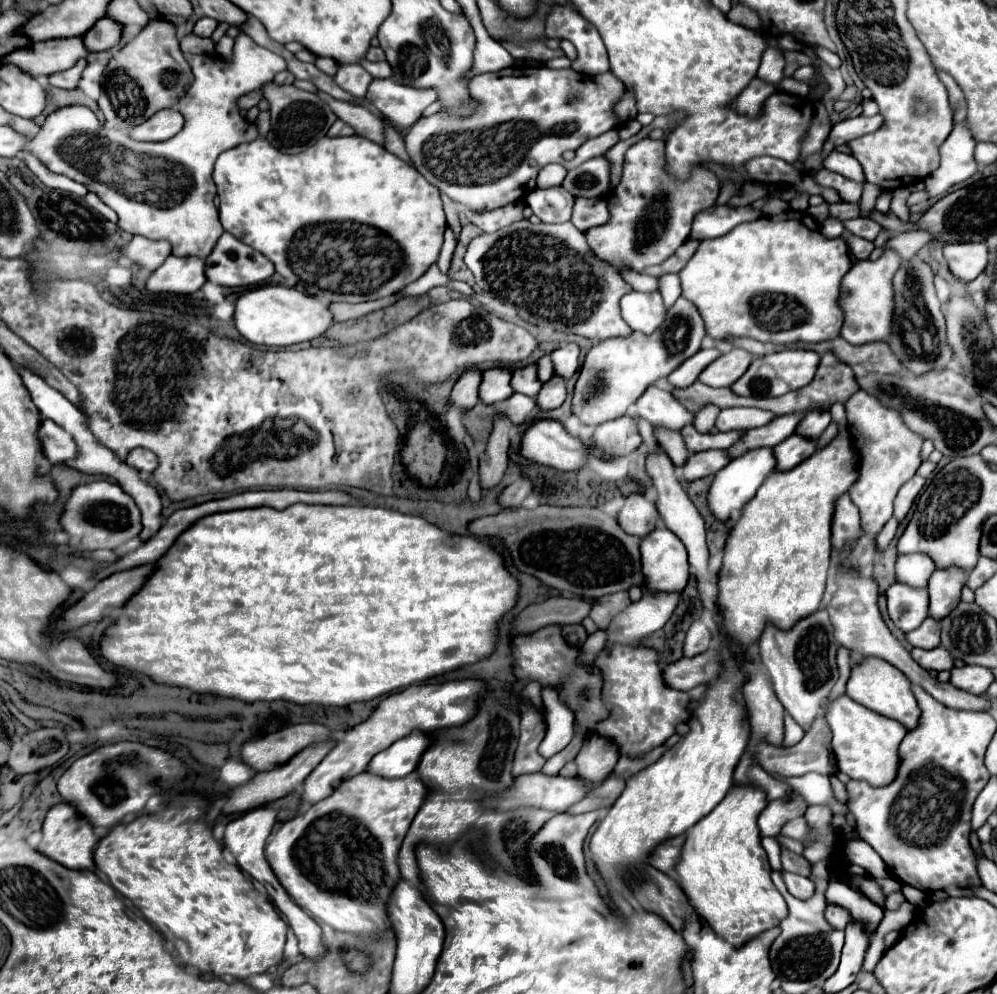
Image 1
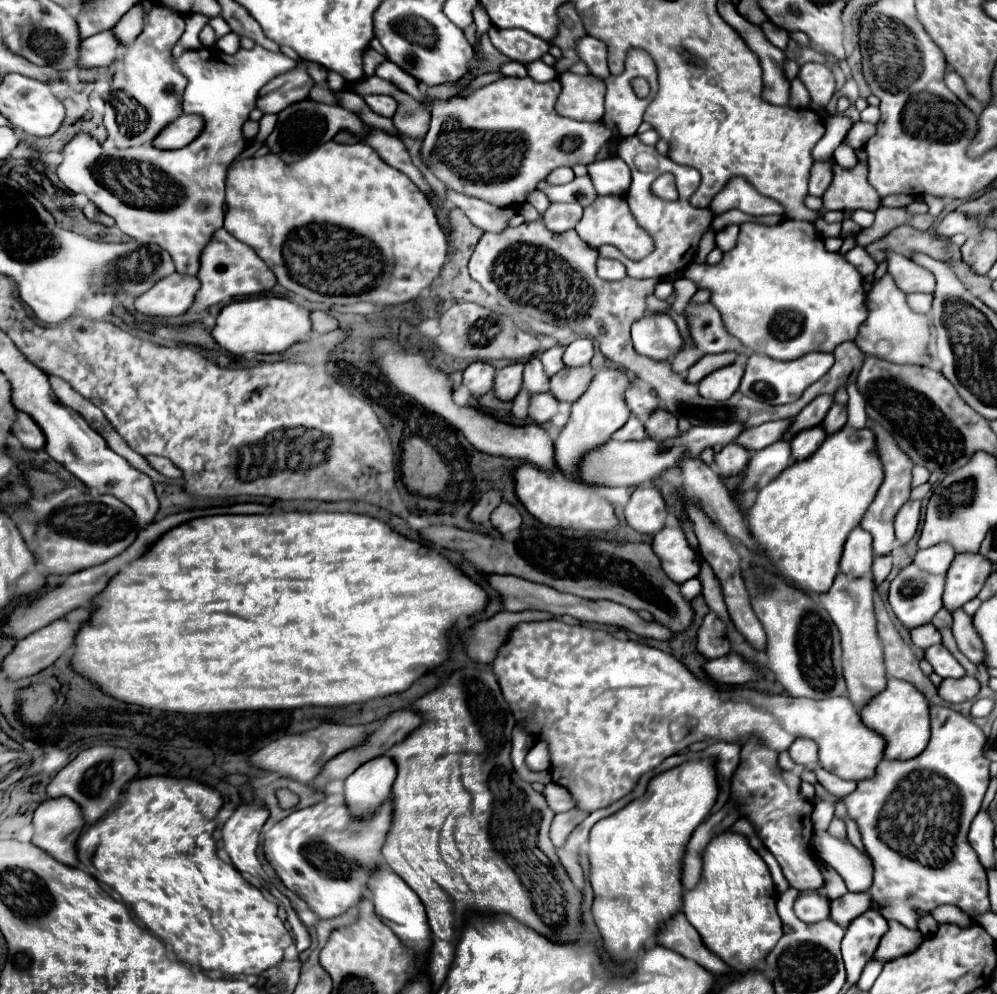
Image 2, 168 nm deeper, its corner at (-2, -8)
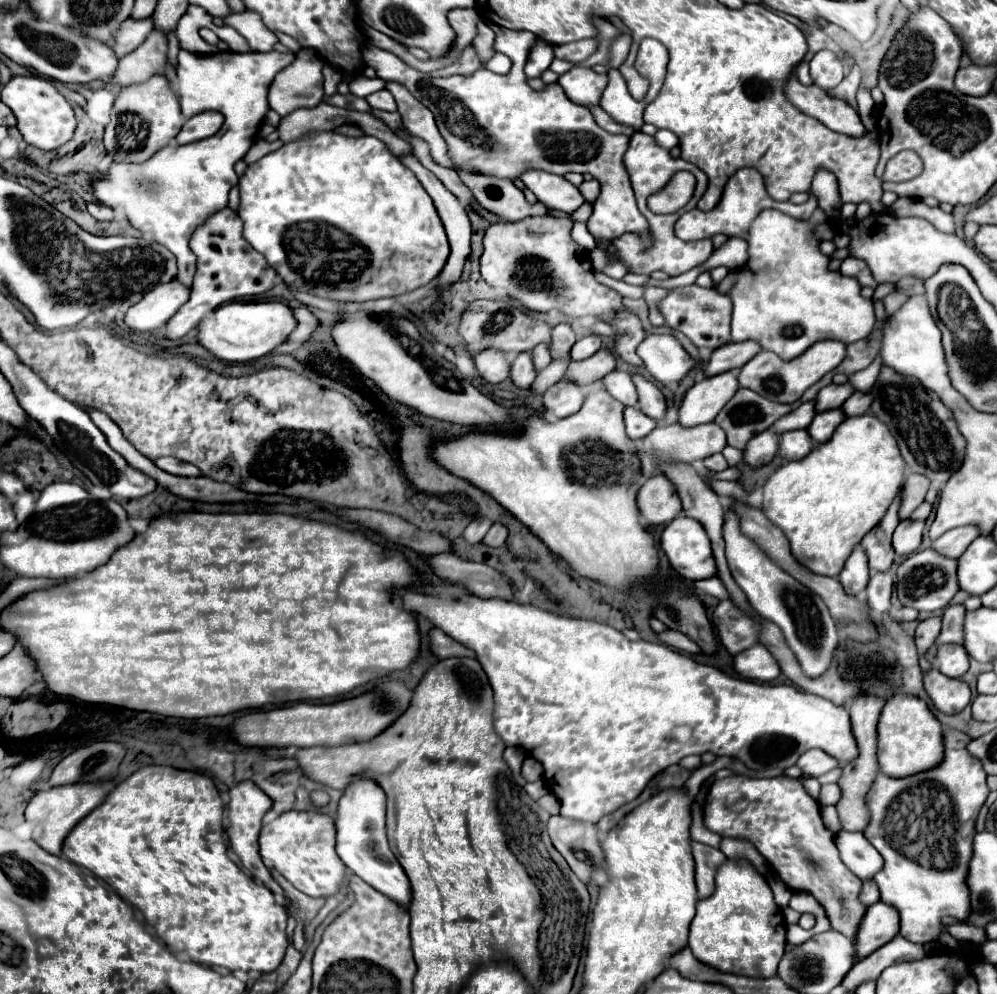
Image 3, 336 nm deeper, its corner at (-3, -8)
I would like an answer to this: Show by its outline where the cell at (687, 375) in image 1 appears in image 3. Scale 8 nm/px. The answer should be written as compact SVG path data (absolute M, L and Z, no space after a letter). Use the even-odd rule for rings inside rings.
M755 340L747 342L729 342L721 348L713 350L711 360L705 364L705 376L723 374L727 370L735 370L745 366L757 352L761 352L761 346Z

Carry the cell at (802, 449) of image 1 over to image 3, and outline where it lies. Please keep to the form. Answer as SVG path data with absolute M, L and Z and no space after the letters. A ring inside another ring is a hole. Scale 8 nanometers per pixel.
M833 408L829 412L819 412L811 426L809 426L809 434L817 440L817 442L827 442L831 438L831 434L835 432L835 428L845 420L845 412L841 412L841 408Z

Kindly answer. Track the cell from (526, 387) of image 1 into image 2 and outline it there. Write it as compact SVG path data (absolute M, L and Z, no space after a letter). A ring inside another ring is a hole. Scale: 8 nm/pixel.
M534 356L532 360L526 362L524 366L524 382L522 382L522 388L530 394L536 394L536 392L548 392L548 376L544 374L542 370L542 362L538 356Z

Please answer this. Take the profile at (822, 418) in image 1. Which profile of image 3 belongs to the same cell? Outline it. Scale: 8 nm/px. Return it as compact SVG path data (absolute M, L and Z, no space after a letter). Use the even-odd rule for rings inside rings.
M855 392L841 408L847 416L859 416L859 414L865 414L869 410L871 402L873 402L871 392Z

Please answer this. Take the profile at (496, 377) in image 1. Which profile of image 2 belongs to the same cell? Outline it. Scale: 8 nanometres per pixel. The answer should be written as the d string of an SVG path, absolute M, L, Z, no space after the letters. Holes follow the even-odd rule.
M510 364L496 372L494 378L494 394L502 402L512 402L522 386L522 368L524 364Z

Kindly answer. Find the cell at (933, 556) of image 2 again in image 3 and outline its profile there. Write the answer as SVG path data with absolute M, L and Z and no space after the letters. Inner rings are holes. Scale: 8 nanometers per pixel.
M961 526L961 528L953 528L949 532L945 532L941 538L937 538L933 542L933 548L949 558L959 558L967 546L981 536L981 530L977 526Z

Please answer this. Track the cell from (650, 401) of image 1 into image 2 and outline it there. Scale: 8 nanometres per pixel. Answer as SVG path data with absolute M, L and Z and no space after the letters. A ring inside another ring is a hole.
M630 386L628 388L626 402L628 402L632 414L638 416L642 422L646 422L648 416L652 412L656 412L656 408L660 406L660 400L652 392L640 392L636 386Z

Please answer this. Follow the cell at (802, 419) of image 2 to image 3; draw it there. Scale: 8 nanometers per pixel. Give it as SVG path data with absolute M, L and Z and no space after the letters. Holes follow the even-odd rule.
M845 382L845 384L841 384L841 386L837 386L837 384L825 386L825 388L817 394L817 412L831 410L831 408L839 408L853 392L855 392L855 388L851 386L851 382Z

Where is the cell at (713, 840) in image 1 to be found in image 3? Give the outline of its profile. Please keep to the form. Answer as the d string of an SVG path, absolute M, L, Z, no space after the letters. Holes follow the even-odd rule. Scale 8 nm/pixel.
M727 860L717 870L715 884L715 894L697 902L697 914L691 922L689 934L689 948L693 956L701 960L701 964L717 968L719 972L749 978L777 976L777 964L781 962L787 944L785 918L773 900L767 880L753 872L749 864Z

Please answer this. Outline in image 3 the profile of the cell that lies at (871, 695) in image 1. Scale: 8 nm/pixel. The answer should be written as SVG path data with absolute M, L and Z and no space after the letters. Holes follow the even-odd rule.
M893 696L887 700L877 728L879 738L879 766L881 772L895 778L905 778L917 772L927 772L941 764L943 730L939 720L931 714L927 704L915 696Z

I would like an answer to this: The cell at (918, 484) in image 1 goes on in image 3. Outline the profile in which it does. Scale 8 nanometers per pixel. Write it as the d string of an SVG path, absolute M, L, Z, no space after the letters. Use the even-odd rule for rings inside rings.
M903 520L893 534L895 554L909 556L909 554L917 552L917 548L921 546L921 538L923 538L923 526L925 526L923 522Z

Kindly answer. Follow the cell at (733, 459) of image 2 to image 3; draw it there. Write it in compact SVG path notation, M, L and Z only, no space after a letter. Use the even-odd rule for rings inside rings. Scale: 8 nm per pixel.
M767 428L765 432L753 436L745 450L745 462L751 466L763 466L769 464L779 450L779 434L773 428Z

